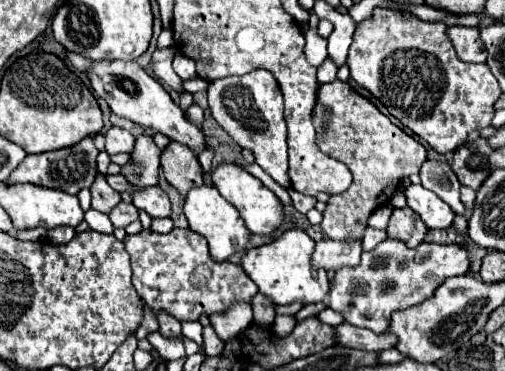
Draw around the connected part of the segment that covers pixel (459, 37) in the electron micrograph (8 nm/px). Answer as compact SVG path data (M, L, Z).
M450 27L448 35L456 49L456 55L466 63L484 63L486 47L478 37L476 27Z

